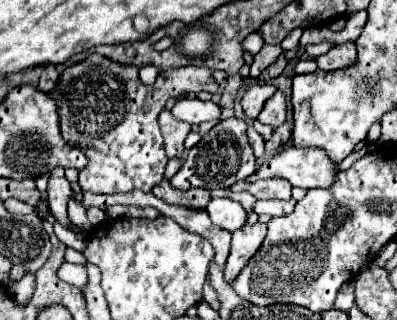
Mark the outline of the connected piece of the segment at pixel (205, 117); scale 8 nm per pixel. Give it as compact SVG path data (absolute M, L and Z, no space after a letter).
M186 97L174 105L172 115L190 125L200 125L204 121L220 119L220 107L214 101L200 101L196 97Z

